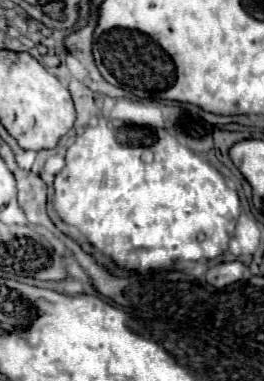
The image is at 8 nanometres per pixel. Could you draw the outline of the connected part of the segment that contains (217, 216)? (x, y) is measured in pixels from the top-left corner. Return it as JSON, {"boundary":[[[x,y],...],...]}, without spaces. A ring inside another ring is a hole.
{"boundary":[[[99,118],[99,122],[95,126],[89,126],[83,130],[83,134],[79,134],[73,142],[73,146],[67,150],[65,154],[65,168],[55,176],[55,200],[53,206],[57,210],[57,214],[63,218],[65,224],[71,224],[75,228],[81,230],[81,234],[87,236],[87,240],[93,244],[93,248],[97,248],[99,252],[111,256],[119,266],[127,268],[127,270],[151,270],[151,268],[165,268],[171,266],[171,262],[175,260],[199,260],[199,258],[215,258],[219,256],[225,246],[227,240],[235,228],[235,220],[241,214],[241,202],[235,190],[229,190],[229,186],[225,184],[225,178],[219,174],[217,168],[213,168],[207,160],[203,160],[197,152],[189,150],[187,146],[181,146],[167,130],[157,130],[157,128],[149,128],[149,126],[135,126],[135,124],[121,124],[117,120],[109,120],[109,118]]]}

